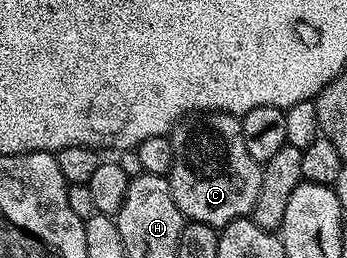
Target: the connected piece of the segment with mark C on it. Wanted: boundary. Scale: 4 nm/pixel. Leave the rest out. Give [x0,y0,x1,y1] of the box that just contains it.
[168,111,262,227]

